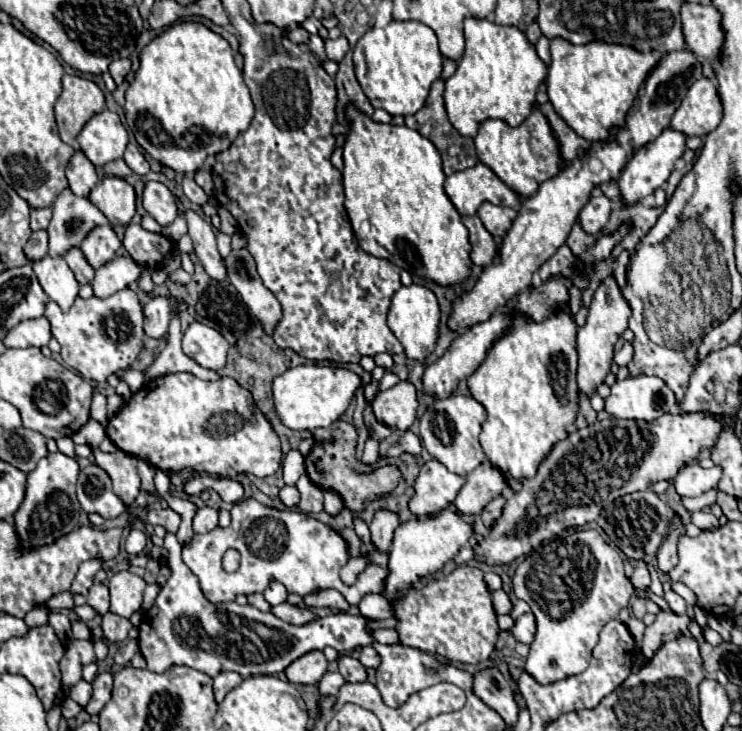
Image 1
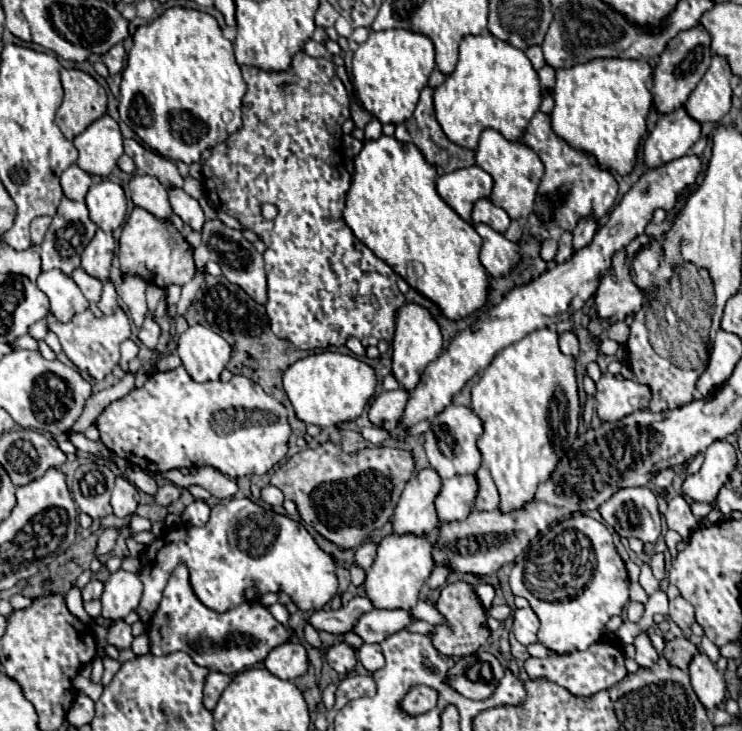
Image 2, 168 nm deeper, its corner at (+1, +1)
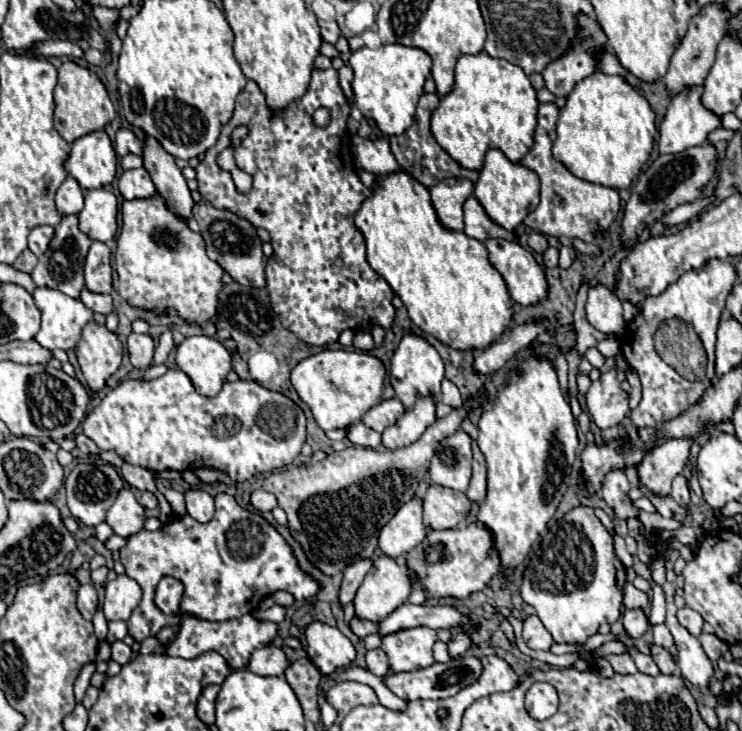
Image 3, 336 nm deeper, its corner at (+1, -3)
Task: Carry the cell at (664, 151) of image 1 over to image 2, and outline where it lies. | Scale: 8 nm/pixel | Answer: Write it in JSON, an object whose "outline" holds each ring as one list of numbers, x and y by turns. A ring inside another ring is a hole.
{"outline":[[685,107,661,115,645,141,645,165,653,169,683,157,699,137,701,125,693,117,687,117]]}

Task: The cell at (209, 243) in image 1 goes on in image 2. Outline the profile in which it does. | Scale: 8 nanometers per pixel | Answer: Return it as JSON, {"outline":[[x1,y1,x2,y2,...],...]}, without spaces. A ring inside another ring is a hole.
{"outline":[[171,187,169,201,171,201,173,213,179,215,183,219,183,223,191,225,195,231,201,231,201,227,205,223,205,215,203,215,199,203,191,195,187,195,181,187]]}

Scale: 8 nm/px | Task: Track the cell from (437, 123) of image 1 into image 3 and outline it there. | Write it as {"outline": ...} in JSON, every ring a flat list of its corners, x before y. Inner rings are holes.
{"outline":[[423,95,417,103,417,113,415,113,415,125,411,125,411,129,407,129,403,135,399,137,389,137,389,143,391,143,391,151,399,163,399,167,407,173,411,173,417,181,421,181,425,187,433,187,435,183,443,181,443,179,449,179,449,177,465,177,465,179,471,179,473,183,477,181,479,173,477,171,471,171,471,169,465,169,461,167,457,161,453,161,441,147,439,143,435,141,431,129,429,129,429,119,431,119,431,113,435,111,435,107,439,105,439,95]]}

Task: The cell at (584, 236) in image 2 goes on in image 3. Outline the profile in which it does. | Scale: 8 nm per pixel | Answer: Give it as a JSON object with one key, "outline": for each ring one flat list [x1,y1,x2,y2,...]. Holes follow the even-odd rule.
{"outline":[[567,243,561,247,559,253,561,253,561,257,559,257,559,267,565,267,565,269,567,269,567,267,573,263,573,259,577,257,575,247,573,247,573,245,567,245]]}

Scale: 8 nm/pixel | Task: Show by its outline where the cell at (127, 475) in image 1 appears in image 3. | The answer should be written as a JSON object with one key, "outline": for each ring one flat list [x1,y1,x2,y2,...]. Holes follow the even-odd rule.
{"outline":[[123,487,107,511,107,523,113,527,113,531,121,537,131,537,143,529,145,523,145,509,137,501,131,489]]}

